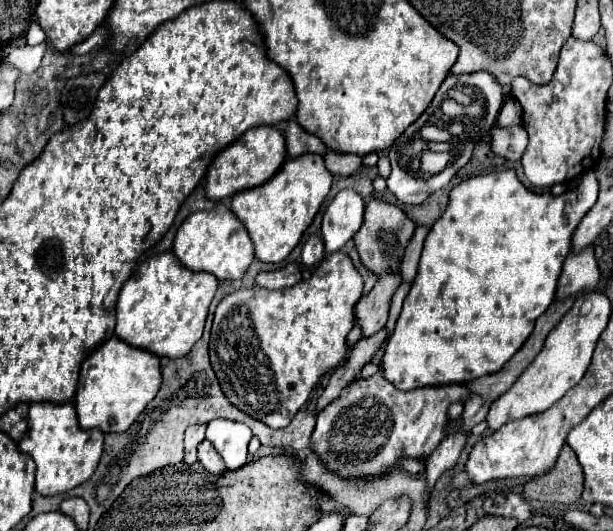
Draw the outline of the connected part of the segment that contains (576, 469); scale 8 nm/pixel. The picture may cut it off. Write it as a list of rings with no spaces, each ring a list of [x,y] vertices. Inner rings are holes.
[[[566,444],[560,452],[556,466],[534,480],[524,484],[524,498],[556,502],[556,504],[574,504],[580,500],[584,486],[582,466],[574,454],[574,450]]]

